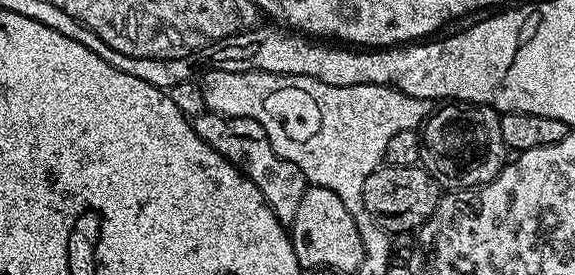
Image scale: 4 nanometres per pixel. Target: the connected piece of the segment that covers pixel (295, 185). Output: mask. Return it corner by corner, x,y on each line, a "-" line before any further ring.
202,111
191,119
195,133
215,149
215,153
222,155
229,163
235,164
244,175
263,193
263,201
271,205
275,217
283,224
292,224
295,212
299,210
299,201
303,198
307,180
303,169
291,161
281,159
279,153
271,145
263,125
251,117
231,117
220,115
214,111

